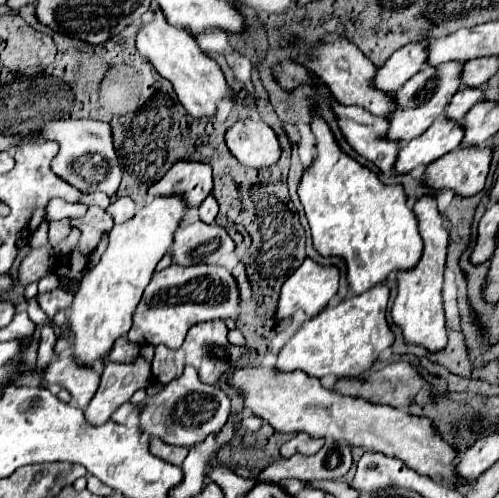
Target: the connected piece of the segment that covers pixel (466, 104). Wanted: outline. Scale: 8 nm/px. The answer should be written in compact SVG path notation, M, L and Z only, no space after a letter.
M461 85L459 87L459 91L453 95L453 99L449 101L449 107L447 107L447 111L445 111L445 115L449 117L449 119L453 119L453 121L463 121L463 117L465 117L465 113L473 107L473 103L479 103L481 99L483 99L483 89L473 89L473 87L465 87L465 85Z

